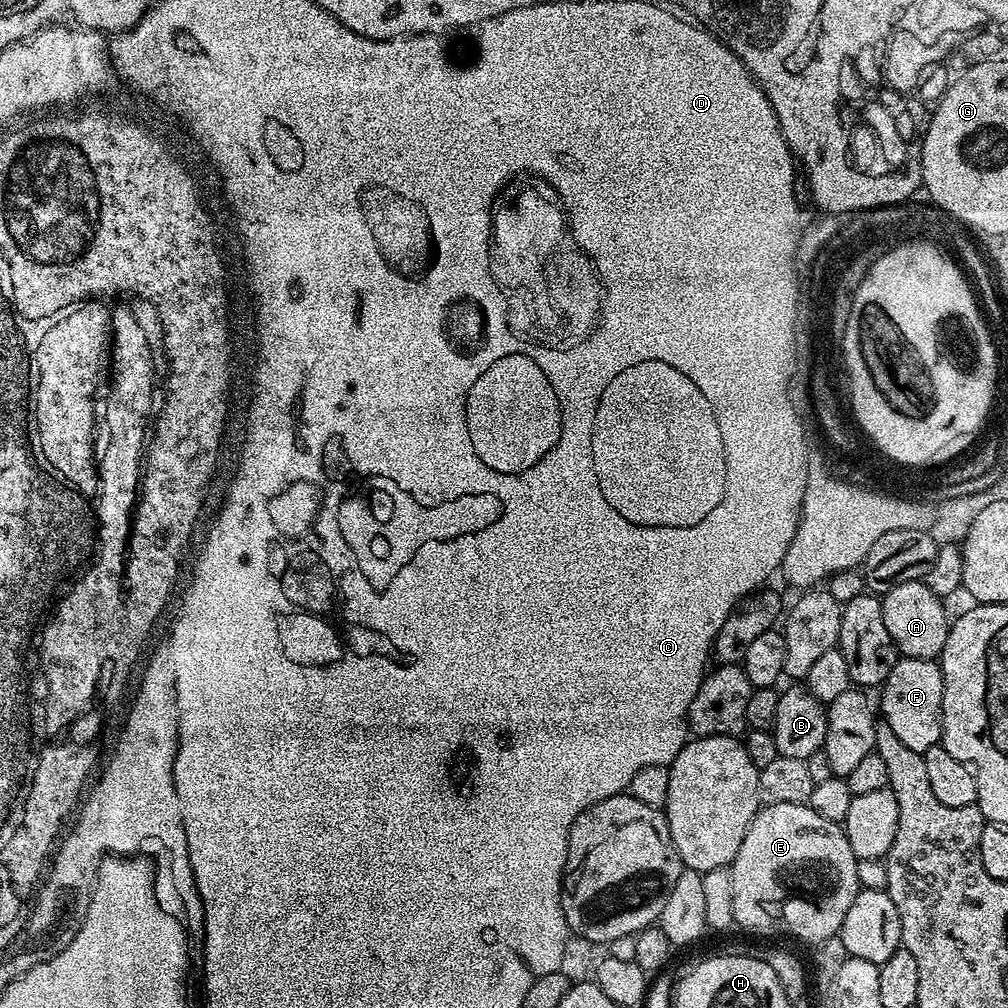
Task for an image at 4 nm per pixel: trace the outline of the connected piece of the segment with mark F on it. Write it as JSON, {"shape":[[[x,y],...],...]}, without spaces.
{"shape":[[[901,657],[897,659],[883,685],[888,688],[888,692],[880,692],[881,715],[884,722],[892,720],[889,726],[894,730],[894,734],[898,735],[898,738],[902,736],[938,736],[936,735],[936,712],[941,712],[944,679],[941,676],[940,665],[937,661]]]}

